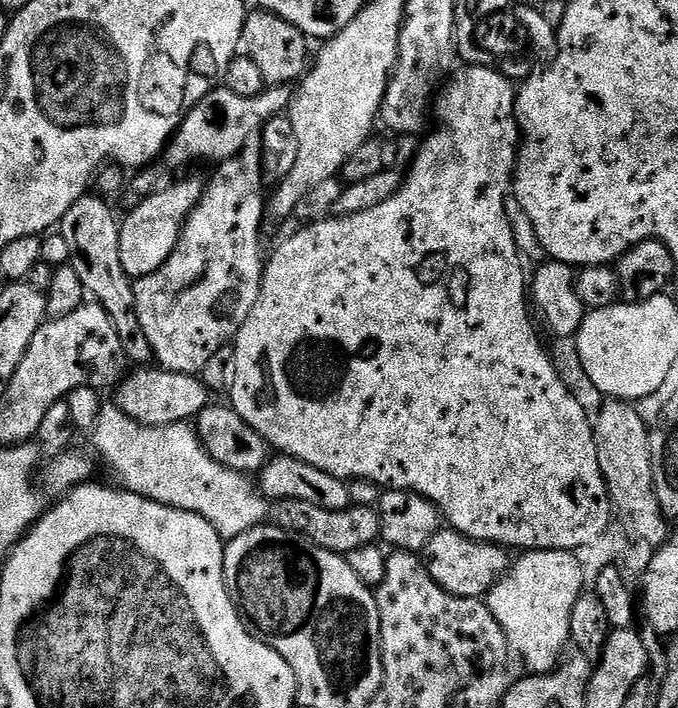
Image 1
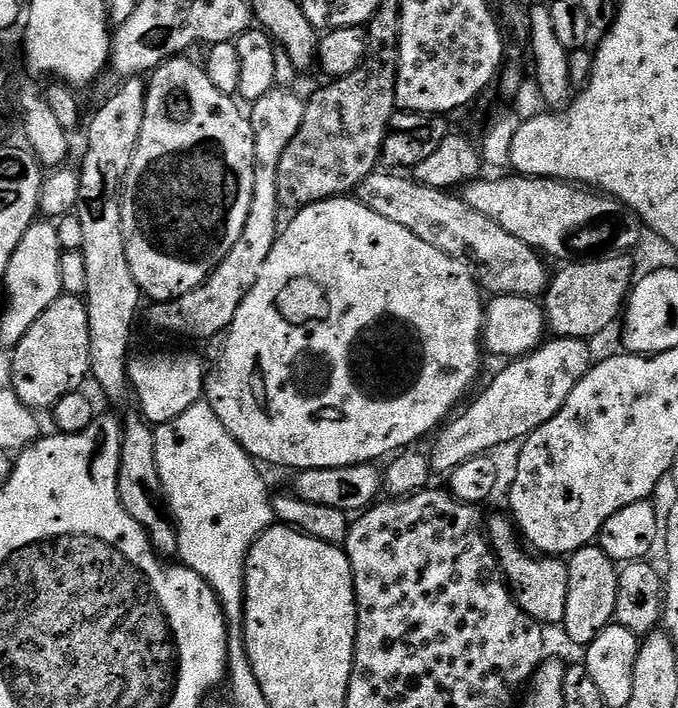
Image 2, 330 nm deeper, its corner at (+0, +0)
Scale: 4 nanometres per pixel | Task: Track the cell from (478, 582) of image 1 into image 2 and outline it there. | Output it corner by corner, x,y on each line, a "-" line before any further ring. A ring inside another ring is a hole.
489,515
486,531
488,541
492,543
492,553
508,581
508,589
518,606
522,606
522,610
526,610
526,614
530,614
530,618
537,620
541,626
563,625
566,618
566,586
570,583
567,563
554,556
533,554
522,543
515,523
507,515
504,516

